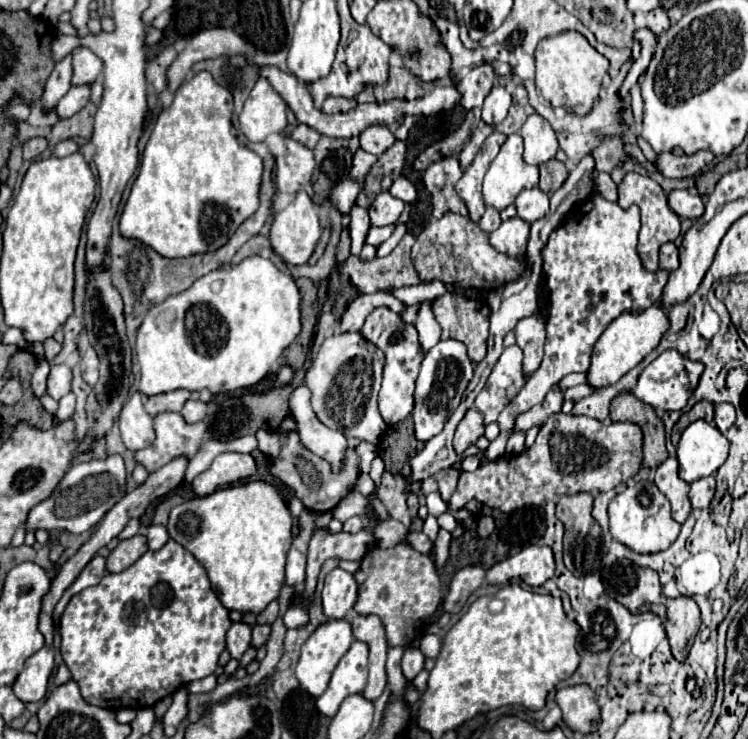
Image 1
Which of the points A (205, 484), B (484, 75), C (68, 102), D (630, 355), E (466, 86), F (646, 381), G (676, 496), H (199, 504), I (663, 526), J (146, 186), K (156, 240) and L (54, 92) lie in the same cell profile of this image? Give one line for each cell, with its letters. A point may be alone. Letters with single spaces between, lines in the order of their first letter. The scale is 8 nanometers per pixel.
A
B E
C
D
F
G
H
I
J K
L

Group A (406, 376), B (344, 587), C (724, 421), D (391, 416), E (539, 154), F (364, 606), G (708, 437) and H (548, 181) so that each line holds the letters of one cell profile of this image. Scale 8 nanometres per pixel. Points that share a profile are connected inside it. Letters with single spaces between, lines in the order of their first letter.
A D
B
C
E
F
G
H

